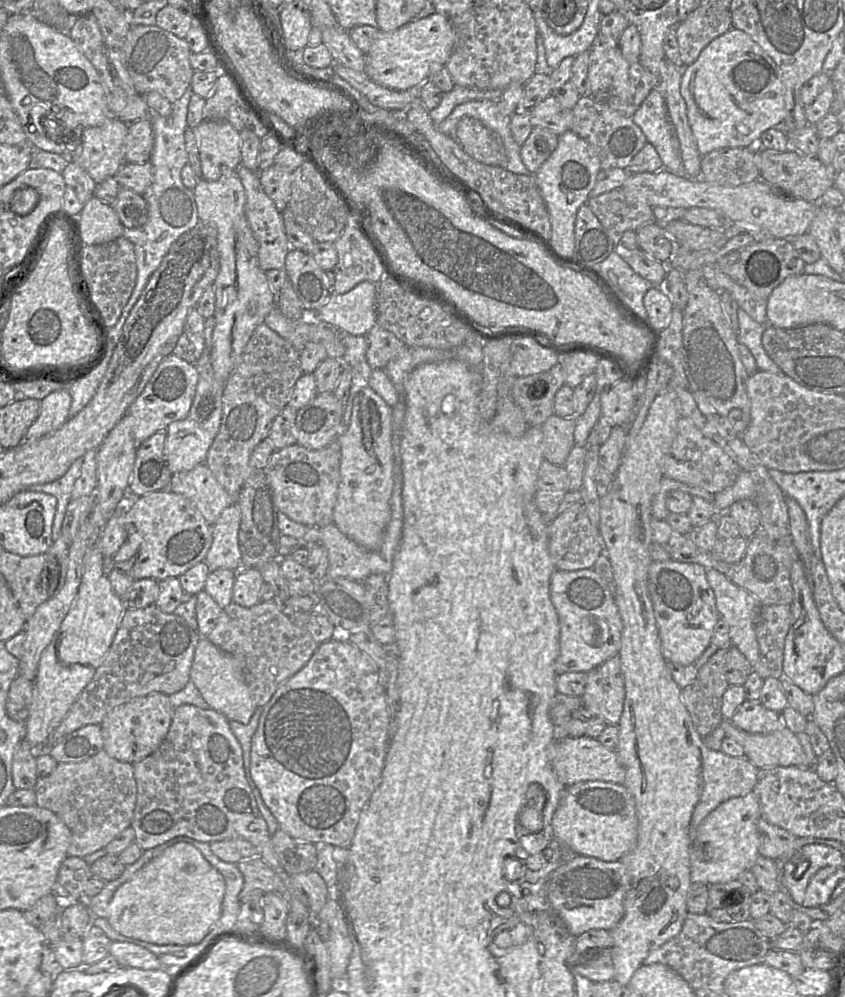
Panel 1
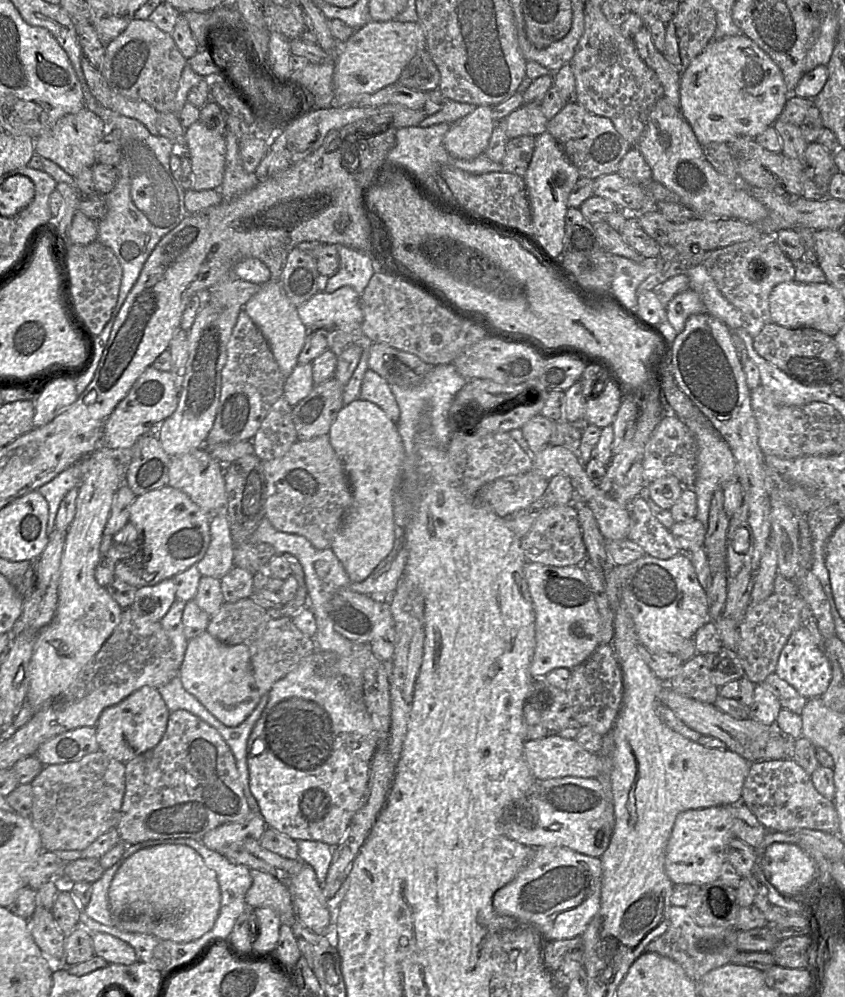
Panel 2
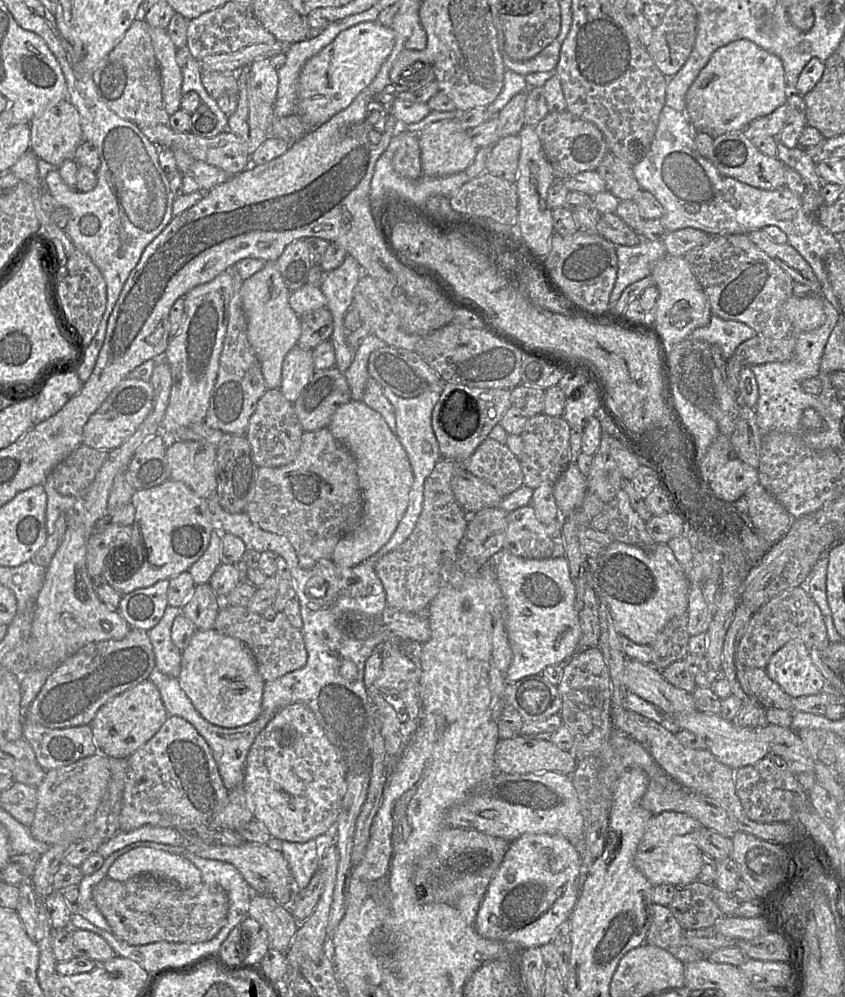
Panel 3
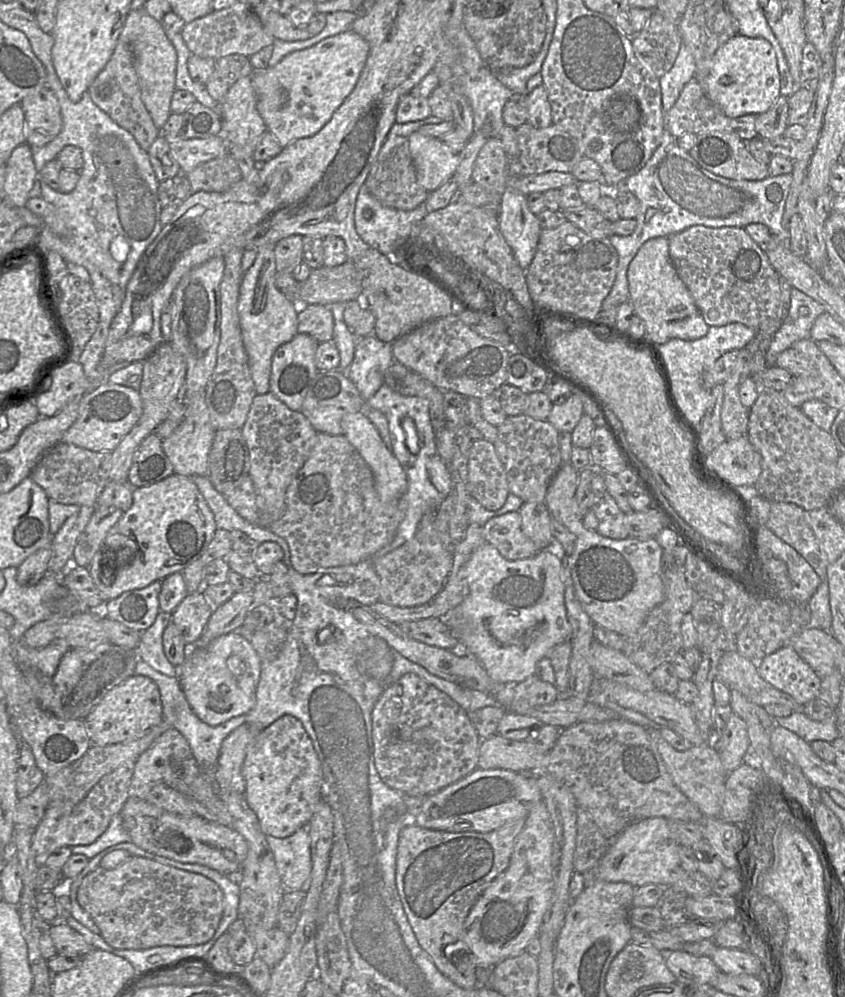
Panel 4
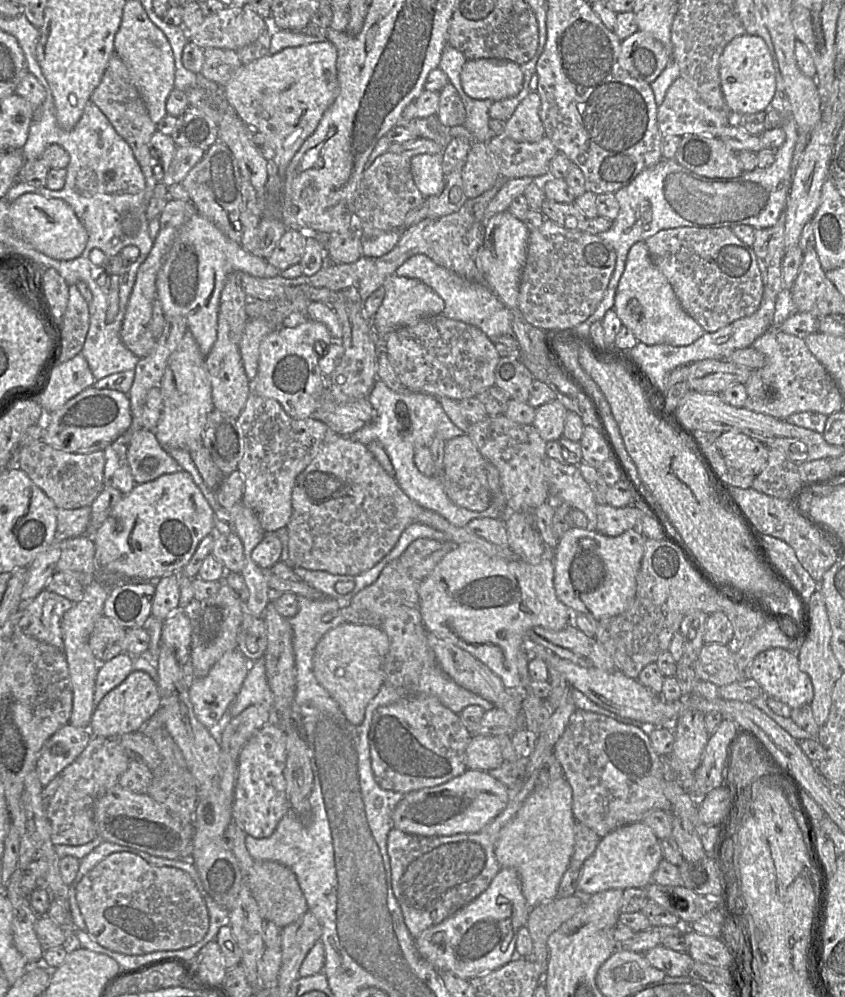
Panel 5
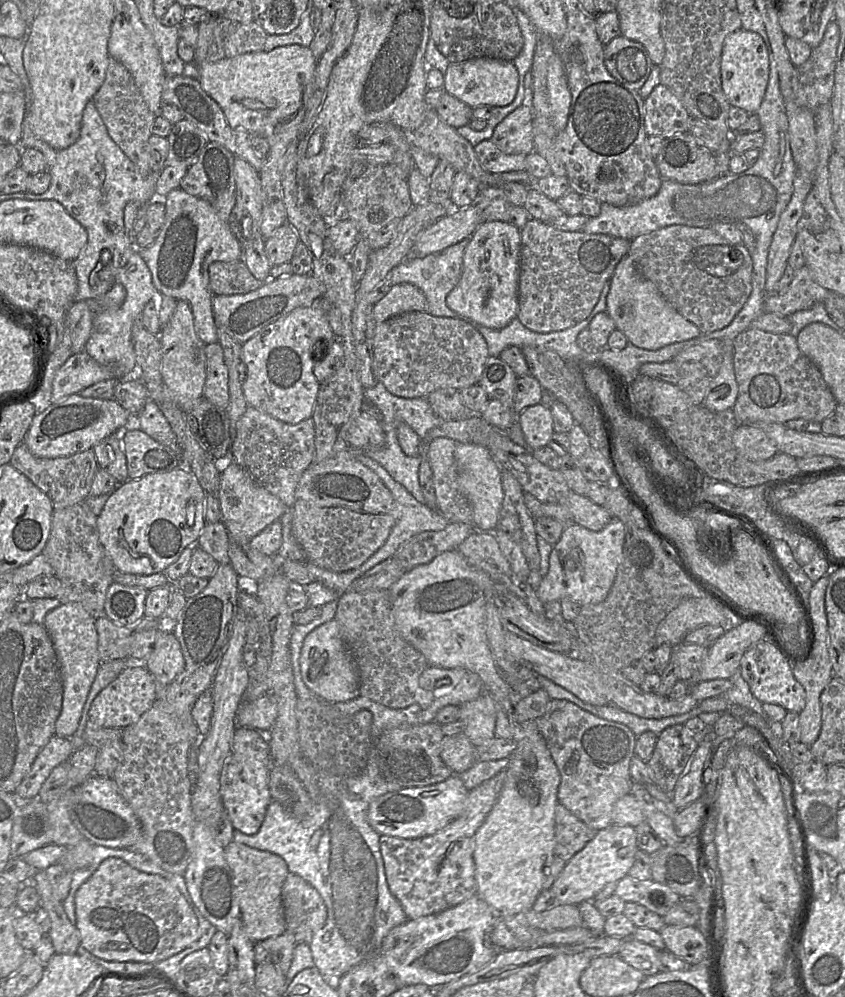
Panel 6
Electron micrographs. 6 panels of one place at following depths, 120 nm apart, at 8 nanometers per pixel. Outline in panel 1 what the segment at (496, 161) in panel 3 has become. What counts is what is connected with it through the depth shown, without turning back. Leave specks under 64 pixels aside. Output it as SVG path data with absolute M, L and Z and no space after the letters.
M533 128L523 142L520 156L528 172L535 174L558 145L559 135L546 128Z

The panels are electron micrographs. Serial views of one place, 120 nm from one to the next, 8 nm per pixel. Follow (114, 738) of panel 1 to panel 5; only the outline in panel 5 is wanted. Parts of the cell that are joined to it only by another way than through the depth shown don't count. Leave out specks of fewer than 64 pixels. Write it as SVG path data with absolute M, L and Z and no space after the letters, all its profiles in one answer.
M133 670L120 685L108 692L93 711L89 731L92 736L116 738L117 736L140 731L160 708L160 694L157 683L151 676Z

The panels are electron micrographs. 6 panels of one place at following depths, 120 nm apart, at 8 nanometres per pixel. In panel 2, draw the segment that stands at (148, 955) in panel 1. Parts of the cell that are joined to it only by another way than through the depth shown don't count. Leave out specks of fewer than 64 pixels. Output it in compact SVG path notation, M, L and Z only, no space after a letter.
M92 933L95 956L106 960L109 964L132 965L137 962L135 950L106 933Z

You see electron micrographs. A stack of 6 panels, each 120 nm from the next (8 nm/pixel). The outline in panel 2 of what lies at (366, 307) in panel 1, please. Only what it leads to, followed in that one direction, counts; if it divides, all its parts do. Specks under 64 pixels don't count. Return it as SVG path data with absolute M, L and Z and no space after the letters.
M350 286L332 293L320 291L297 307L297 311L306 326L360 326L363 320L360 295Z

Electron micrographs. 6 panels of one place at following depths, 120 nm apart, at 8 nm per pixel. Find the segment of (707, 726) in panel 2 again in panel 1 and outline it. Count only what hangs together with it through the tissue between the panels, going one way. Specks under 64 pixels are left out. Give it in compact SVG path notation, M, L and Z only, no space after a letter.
M724 719L719 727L725 736L742 745L745 757L756 767L799 766L813 767L814 764L805 755L797 734L787 727L771 733L749 733Z

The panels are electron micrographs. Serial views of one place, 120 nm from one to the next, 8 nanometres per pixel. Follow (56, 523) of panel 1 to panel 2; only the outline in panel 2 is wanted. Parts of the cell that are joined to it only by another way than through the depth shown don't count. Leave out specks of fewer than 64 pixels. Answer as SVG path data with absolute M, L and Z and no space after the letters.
M74 463L63 472L59 473L50 482L39 487L37 491L44 496L48 503L49 514L47 522L48 538L54 531L55 518L61 501L66 494L81 483L81 464Z

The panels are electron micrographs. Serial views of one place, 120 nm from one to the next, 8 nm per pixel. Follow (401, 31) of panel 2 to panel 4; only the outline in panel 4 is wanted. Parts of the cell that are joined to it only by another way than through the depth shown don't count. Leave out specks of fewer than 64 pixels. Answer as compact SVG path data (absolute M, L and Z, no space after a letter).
M352 30L323 39L317 44L289 53L275 66L254 70L251 75L257 97L257 110L271 132L284 148L291 142L318 133L333 113L353 91L369 54L369 44Z

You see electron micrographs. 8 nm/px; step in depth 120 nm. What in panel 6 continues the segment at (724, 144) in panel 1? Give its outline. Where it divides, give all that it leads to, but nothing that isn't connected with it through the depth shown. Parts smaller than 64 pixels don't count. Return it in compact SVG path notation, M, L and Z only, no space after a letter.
M739 29L725 38L721 55L721 85L731 106L749 114L758 111L768 84L769 66L767 46L758 33Z

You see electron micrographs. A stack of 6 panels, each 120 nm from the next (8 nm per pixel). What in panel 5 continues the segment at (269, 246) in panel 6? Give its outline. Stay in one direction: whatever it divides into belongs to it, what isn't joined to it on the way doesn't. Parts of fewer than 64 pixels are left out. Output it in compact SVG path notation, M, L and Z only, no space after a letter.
M287 229L266 262L279 271L299 264L304 254L306 232Z

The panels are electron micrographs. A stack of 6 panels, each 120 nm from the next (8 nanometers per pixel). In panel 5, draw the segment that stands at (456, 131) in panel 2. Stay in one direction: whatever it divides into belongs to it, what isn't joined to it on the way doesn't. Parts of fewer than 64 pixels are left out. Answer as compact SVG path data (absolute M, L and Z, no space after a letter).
M442 153L419 154L411 158L410 169L414 183L424 198L439 195L445 185Z

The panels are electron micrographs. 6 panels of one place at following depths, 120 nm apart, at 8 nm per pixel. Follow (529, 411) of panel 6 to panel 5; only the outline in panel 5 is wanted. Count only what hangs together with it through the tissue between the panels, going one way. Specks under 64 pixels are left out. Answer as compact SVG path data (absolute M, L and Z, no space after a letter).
M557 400L535 408L535 417L531 425L545 441L560 439L564 430L567 409Z

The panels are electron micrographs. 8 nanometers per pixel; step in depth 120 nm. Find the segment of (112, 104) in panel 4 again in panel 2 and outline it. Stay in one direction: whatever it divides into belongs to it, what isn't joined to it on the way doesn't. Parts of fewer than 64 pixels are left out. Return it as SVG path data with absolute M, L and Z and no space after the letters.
M133 19L125 30L106 44L100 72L112 91L131 100L145 101L158 112L174 112L181 74L187 63L188 60L181 54L169 34L149 20Z

